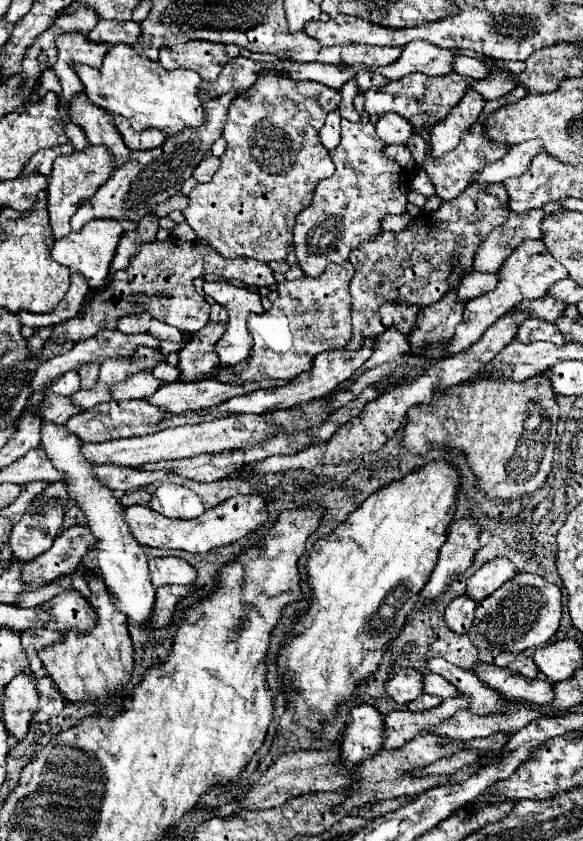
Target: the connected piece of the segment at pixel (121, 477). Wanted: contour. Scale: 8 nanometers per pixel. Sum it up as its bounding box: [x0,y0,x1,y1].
[95,465,167,493]

